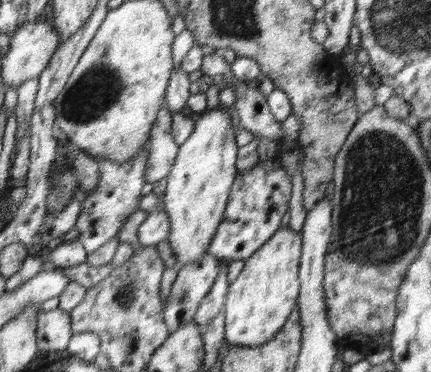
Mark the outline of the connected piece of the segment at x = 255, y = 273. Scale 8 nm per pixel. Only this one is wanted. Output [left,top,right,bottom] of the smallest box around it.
[223,227,302,347]

